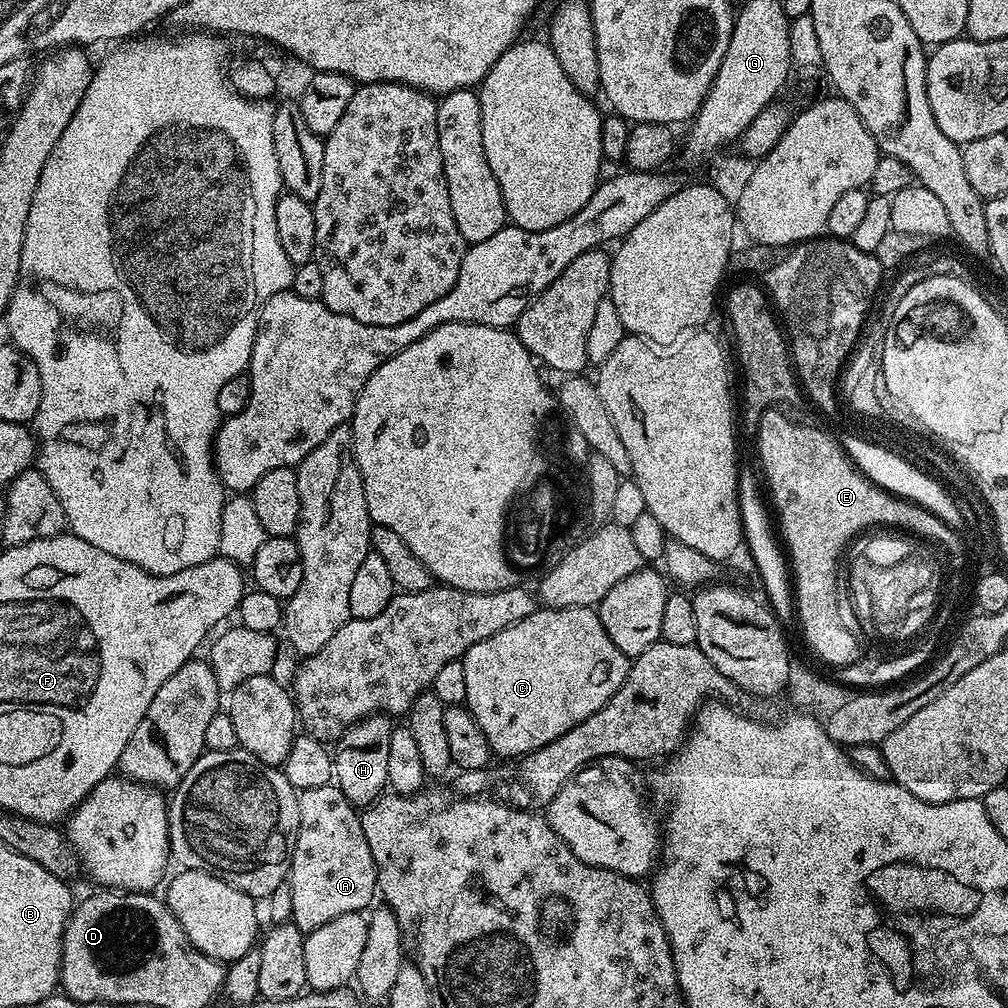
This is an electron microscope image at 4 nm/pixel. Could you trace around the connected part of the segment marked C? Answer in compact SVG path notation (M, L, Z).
M582 606L541 607L534 614L498 630L498 634L482 638L482 642L470 646L462 659L466 670L464 704L474 722L478 722L478 730L486 734L489 749L495 755L497 752L511 758L526 756L554 742L554 738L602 710L602 706L614 698L622 682L626 682L630 667L629 656L610 642L610 634L606 634L606 626L602 626L599 611L595 607Z

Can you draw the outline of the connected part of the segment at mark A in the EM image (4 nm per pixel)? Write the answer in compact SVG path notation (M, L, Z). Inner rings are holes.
M335 783L318 786L314 790L299 793L298 802L298 834L296 845L292 851L292 867L290 881L293 888L293 912L291 921L304 934L318 930L318 926L326 926L330 918L338 918L338 914L364 912L373 903L372 895L377 895L376 863L372 857L370 846L366 842L366 834L362 834L360 812L344 797L342 790Z

